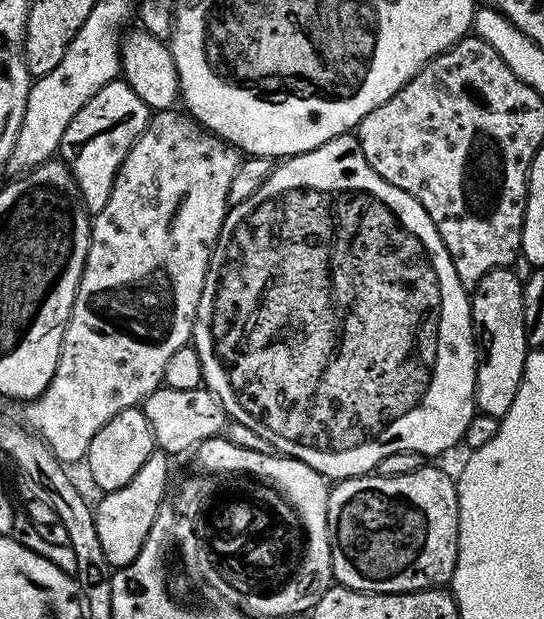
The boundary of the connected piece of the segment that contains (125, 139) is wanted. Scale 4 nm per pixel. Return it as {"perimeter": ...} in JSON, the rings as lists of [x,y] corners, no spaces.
{"perimeter":[[[117,77],[113,83],[108,83],[66,125],[66,133],[62,133],[60,142],[59,158],[72,171],[72,176],[76,178],[76,183],[80,186],[80,197],[84,201],[84,206],[89,212],[95,213],[110,201],[110,189],[114,185],[114,177],[134,141],[146,129],[150,112],[146,101],[130,89],[130,85],[125,83],[123,78]]]}

